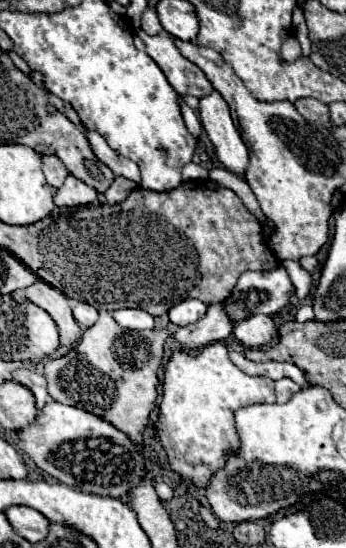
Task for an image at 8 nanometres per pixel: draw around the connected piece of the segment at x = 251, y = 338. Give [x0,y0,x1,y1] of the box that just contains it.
[233,315,277,347]

